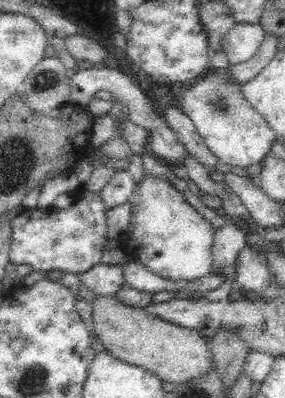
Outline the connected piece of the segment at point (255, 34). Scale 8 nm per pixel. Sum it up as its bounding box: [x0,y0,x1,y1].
[222,23,265,64]

